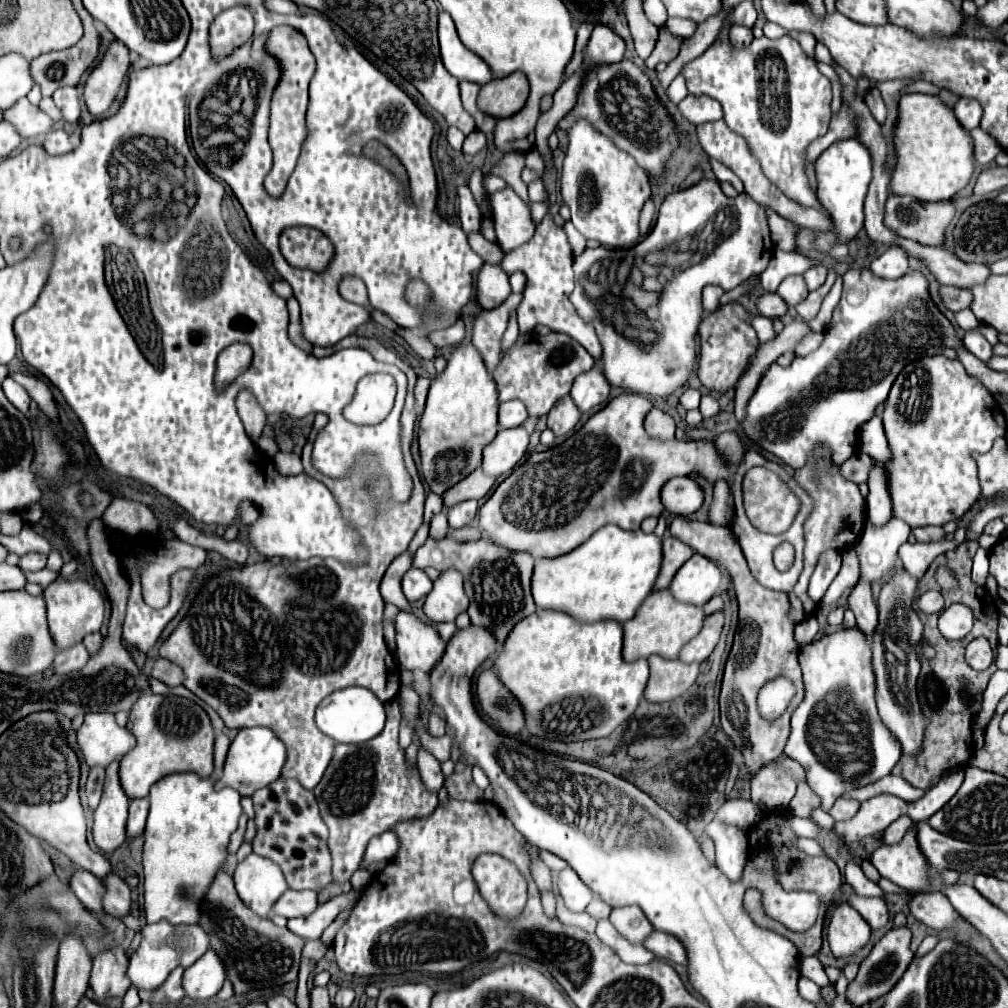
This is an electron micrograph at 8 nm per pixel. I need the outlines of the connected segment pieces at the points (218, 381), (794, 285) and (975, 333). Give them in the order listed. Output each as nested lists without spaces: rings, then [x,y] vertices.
[[[230,344],[228,348],[224,348],[218,356],[218,364],[216,364],[216,376],[214,376],[214,386],[216,390],[224,390],[226,386],[230,386],[242,372],[246,372],[250,368],[250,360],[252,360],[252,348],[248,344]]]
[[[788,276],[776,290],[782,300],[786,300],[786,304],[790,308],[798,306],[806,296],[808,296],[808,290],[806,290],[806,284],[804,284],[804,278],[802,276]]]
[[[978,326],[966,330],[962,342],[964,342],[964,346],[966,346],[976,358],[980,358],[982,362],[988,362],[988,360],[990,360],[990,356],[992,356],[992,344],[982,336],[982,332],[980,332]]]

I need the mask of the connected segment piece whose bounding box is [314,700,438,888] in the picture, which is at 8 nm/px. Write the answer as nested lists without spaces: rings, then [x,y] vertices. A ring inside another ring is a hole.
[[[390,700],[386,706],[386,726],[382,734],[364,744],[336,744],[334,758],[324,772],[324,778],[314,788],[320,804],[322,820],[326,822],[330,836],[328,848],[332,854],[332,882],[326,888],[340,886],[360,868],[366,844],[372,836],[392,830],[402,820],[426,818],[438,808],[436,794],[430,794],[418,770],[410,770],[404,758],[404,750],[398,746],[400,708]]]

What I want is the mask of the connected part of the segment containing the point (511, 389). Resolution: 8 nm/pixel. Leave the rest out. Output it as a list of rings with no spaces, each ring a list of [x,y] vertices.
[[[534,332],[520,334],[510,350],[494,370],[494,380],[498,384],[500,402],[518,398],[528,408],[528,414],[534,418],[546,416],[552,406],[570,392],[574,378],[582,372],[588,372],[594,366],[594,358],[570,336],[550,332],[548,336],[538,336]]]

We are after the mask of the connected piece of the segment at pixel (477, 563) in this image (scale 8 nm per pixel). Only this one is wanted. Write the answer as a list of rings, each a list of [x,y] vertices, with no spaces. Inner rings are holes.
[[[428,538],[424,542],[424,546],[420,546],[414,554],[414,568],[424,570],[428,566],[432,566],[440,572],[454,568],[464,576],[464,590],[470,598],[468,616],[474,626],[486,628],[494,634],[494,638],[498,640],[498,650],[502,648],[502,644],[504,644],[506,636],[510,634],[510,630],[514,628],[514,624],[518,624],[518,620],[524,620],[526,616],[530,616],[536,610],[532,594],[530,594],[534,560],[528,554],[508,552],[506,548],[498,548],[496,544],[492,544],[488,540],[460,544],[460,542],[454,542],[452,538],[442,538],[442,540]],[[474,576],[476,576],[476,580],[478,580],[478,576],[480,578],[484,576],[480,586],[476,582],[476,588],[474,588]]]

